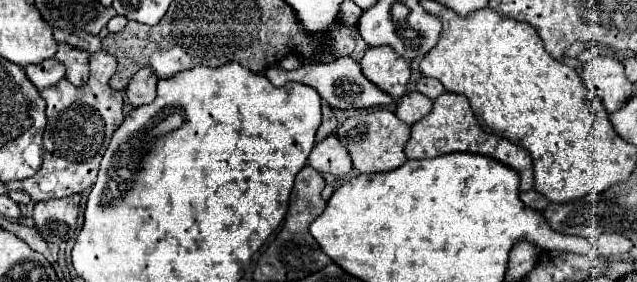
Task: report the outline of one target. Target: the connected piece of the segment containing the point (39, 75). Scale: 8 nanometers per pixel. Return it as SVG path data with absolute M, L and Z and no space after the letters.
M50 58L42 64L32 64L32 66L26 66L26 76L28 80L38 88L38 90L44 90L48 86L54 86L58 80L64 78L64 68L62 64L56 60L56 58Z

